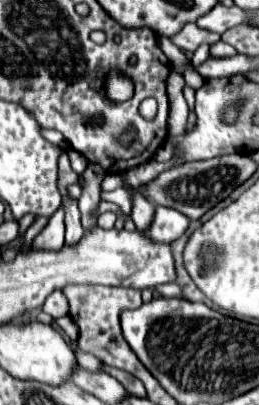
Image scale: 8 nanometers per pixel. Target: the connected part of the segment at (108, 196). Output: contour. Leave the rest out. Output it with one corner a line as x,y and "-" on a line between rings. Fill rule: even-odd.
117,188
117,190
113,190
113,192
103,192
101,198
119,206
119,210
121,210
123,216
117,218
115,228
121,230
123,224
125,224
125,220
131,218
131,210
133,210
133,192
131,192
131,190
125,190
125,188

